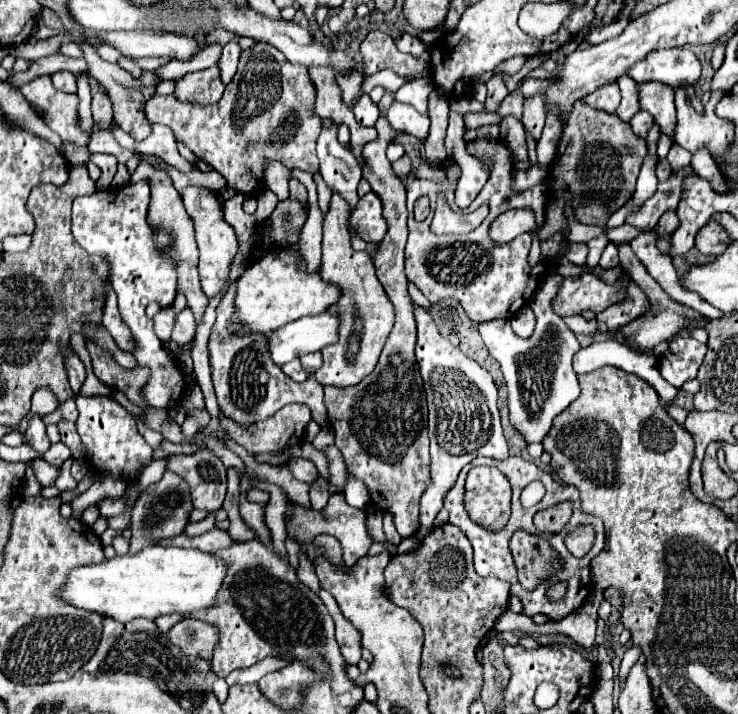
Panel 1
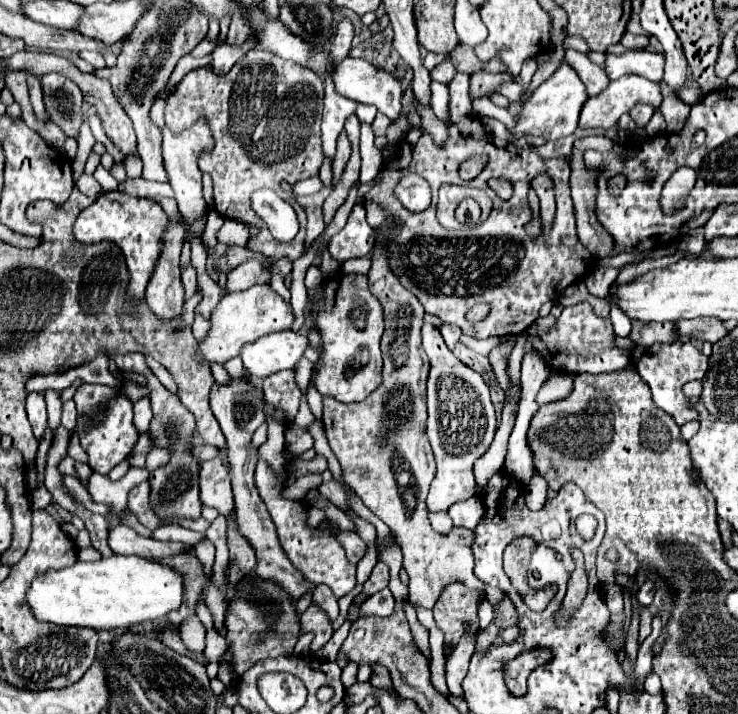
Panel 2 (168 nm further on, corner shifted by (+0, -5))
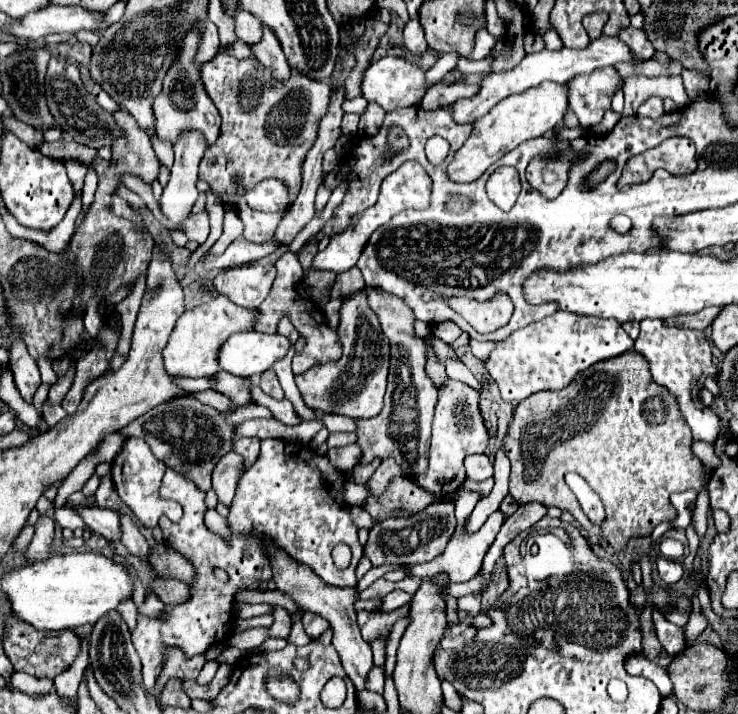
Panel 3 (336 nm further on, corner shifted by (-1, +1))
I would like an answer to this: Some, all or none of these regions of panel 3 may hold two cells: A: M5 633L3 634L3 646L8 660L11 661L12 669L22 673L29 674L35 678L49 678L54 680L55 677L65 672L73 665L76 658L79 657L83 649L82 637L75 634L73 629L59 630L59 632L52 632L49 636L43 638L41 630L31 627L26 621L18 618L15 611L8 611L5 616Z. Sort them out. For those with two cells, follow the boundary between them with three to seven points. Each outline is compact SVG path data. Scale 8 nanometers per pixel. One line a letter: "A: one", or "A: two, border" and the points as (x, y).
A: one

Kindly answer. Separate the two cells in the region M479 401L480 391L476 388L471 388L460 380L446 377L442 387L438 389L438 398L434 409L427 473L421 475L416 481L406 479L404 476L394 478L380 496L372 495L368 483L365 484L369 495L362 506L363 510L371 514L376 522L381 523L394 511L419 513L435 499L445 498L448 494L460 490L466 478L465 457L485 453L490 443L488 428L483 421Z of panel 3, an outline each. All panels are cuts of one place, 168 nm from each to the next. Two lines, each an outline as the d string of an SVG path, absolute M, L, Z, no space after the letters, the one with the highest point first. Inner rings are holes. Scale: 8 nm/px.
M446 377L438 389L437 403L432 421L432 436L428 452L428 470L416 483L436 499L445 498L461 489L466 478L464 459L468 455L483 454L490 443L490 436L480 410L480 391L460 380Z
M404 476L392 479L386 486L386 491L380 496L372 495L368 483L365 487L369 495L362 508L378 523L385 521L394 511L419 513L436 499L433 494L422 490L416 481L406 479Z

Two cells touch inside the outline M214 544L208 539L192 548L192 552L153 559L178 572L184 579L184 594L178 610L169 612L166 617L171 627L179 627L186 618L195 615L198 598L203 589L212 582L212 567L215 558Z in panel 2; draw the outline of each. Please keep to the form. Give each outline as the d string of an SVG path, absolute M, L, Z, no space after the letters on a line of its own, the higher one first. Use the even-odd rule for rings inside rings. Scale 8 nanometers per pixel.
M208 539L201 541L199 544L192 548L192 553L195 554L196 558L200 560L204 574L207 578L207 585L212 582L212 567L214 566L215 558L215 547L214 544Z
M192 552L153 559L153 562L163 564L178 572L184 579L184 594L178 610L169 612L166 617L171 627L179 627L186 618L195 615L198 598L207 587L207 578L202 564Z

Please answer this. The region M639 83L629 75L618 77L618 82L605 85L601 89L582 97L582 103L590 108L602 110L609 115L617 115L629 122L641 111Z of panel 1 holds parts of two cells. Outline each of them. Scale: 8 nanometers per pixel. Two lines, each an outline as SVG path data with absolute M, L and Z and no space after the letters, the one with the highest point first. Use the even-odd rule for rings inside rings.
M629 75L618 77L617 85L621 91L621 102L618 106L617 117L629 122L636 113L641 111L639 97L639 83Z
M617 83L605 85L601 89L582 97L582 103L590 108L602 110L609 115L617 115L621 102L621 91Z

